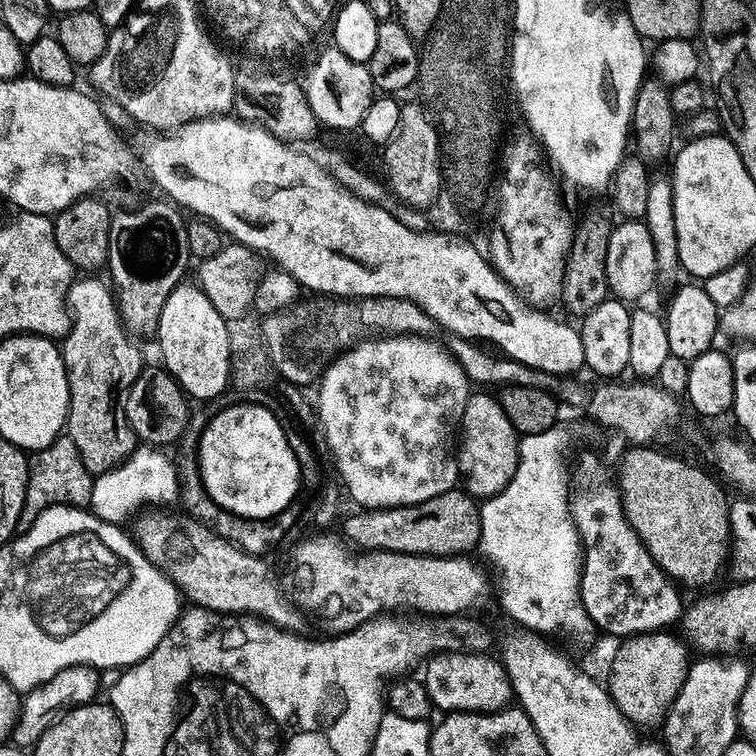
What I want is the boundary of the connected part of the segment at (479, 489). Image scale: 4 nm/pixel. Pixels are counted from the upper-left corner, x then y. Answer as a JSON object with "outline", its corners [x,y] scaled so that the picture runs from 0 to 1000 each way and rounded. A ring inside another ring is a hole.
{"outline":[[[635,519],[623,520],[618,529],[616,542],[610,556],[610,579],[606,590],[604,608],[608,612],[610,631],[615,649],[628,660],[642,661],[657,655],[675,638],[687,611],[687,573],[664,542],[660,528],[655,522]]]}

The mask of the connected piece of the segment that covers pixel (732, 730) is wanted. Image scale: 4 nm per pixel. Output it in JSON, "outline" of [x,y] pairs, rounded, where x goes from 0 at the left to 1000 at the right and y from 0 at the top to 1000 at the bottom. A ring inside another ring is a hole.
{"outline":[[[926,870],[922,878],[921,874],[911,877],[907,902],[902,902],[897,923],[892,923],[884,937],[886,963],[902,966],[902,971],[913,976],[975,978],[979,919],[989,901],[991,888],[991,880],[984,880],[979,870]]]}

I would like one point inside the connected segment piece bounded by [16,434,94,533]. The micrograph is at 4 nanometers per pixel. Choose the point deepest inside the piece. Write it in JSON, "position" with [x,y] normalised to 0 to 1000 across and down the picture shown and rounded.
{"position":[74,628]}

